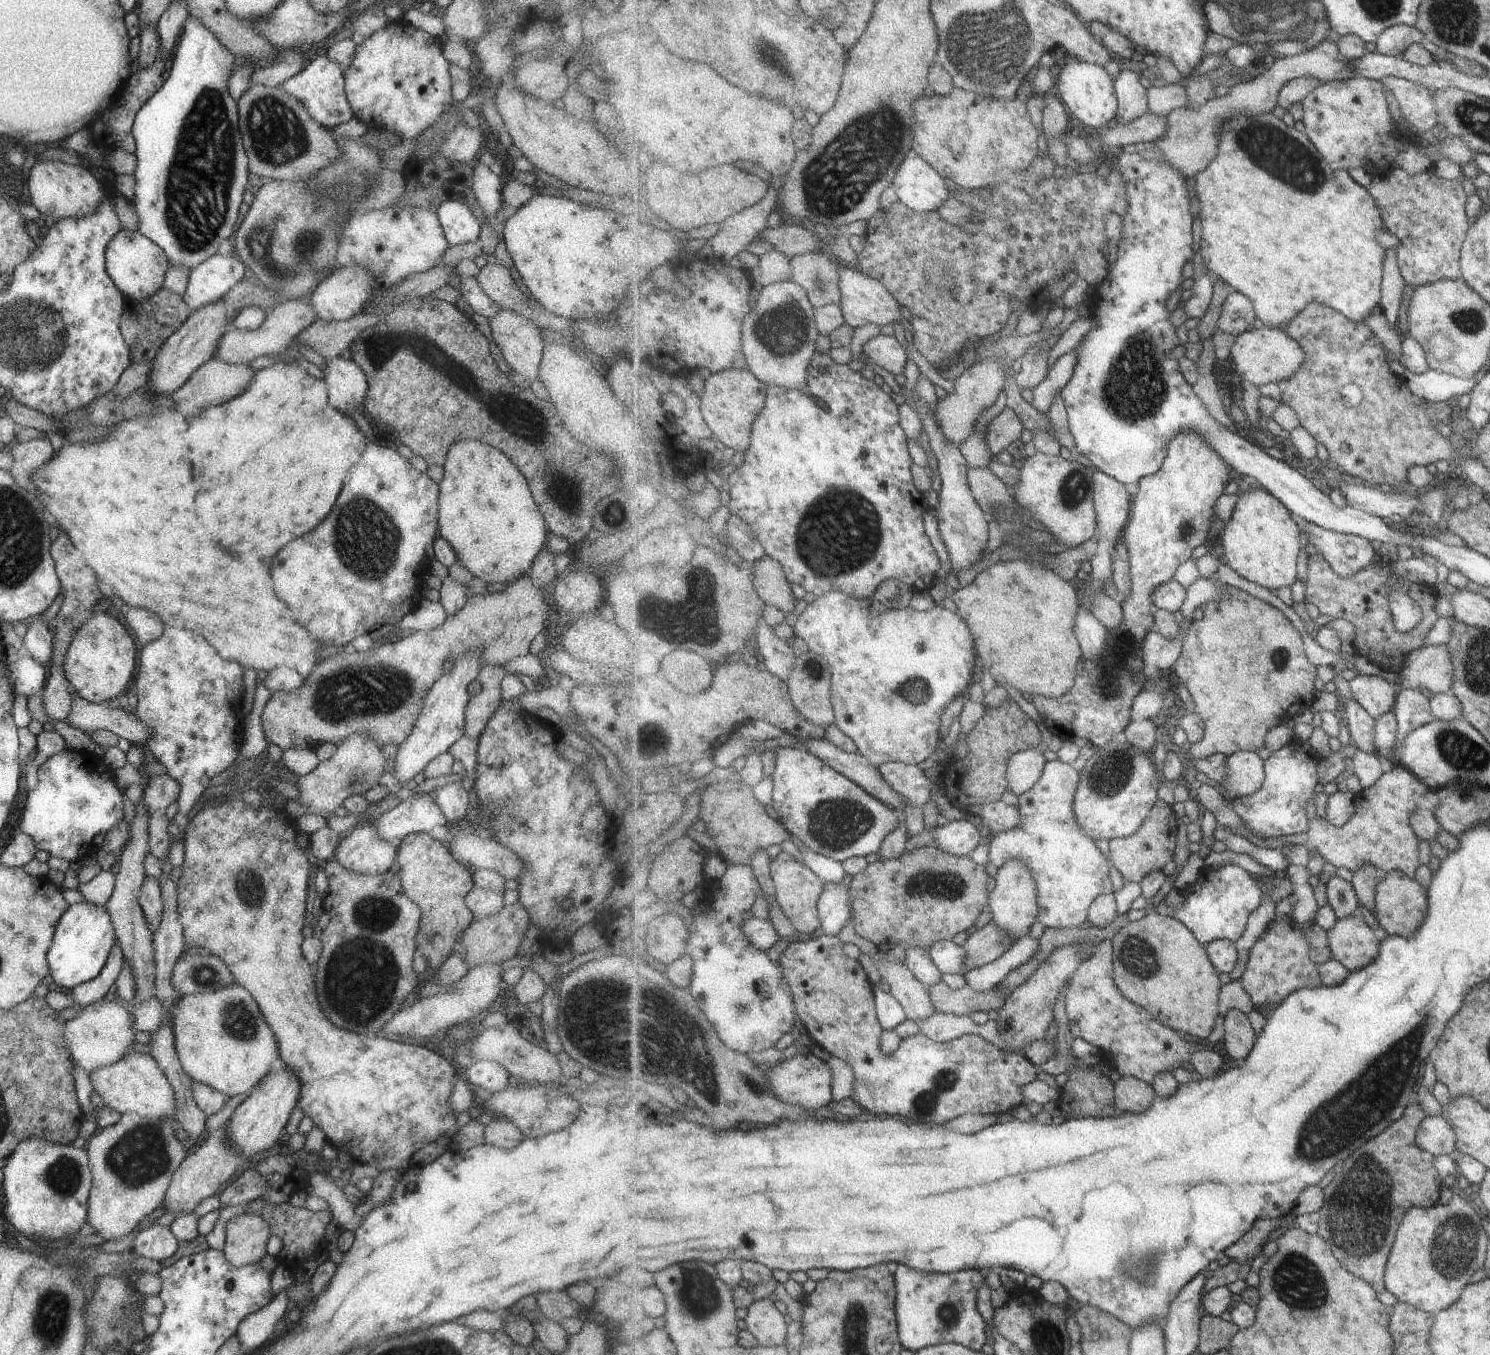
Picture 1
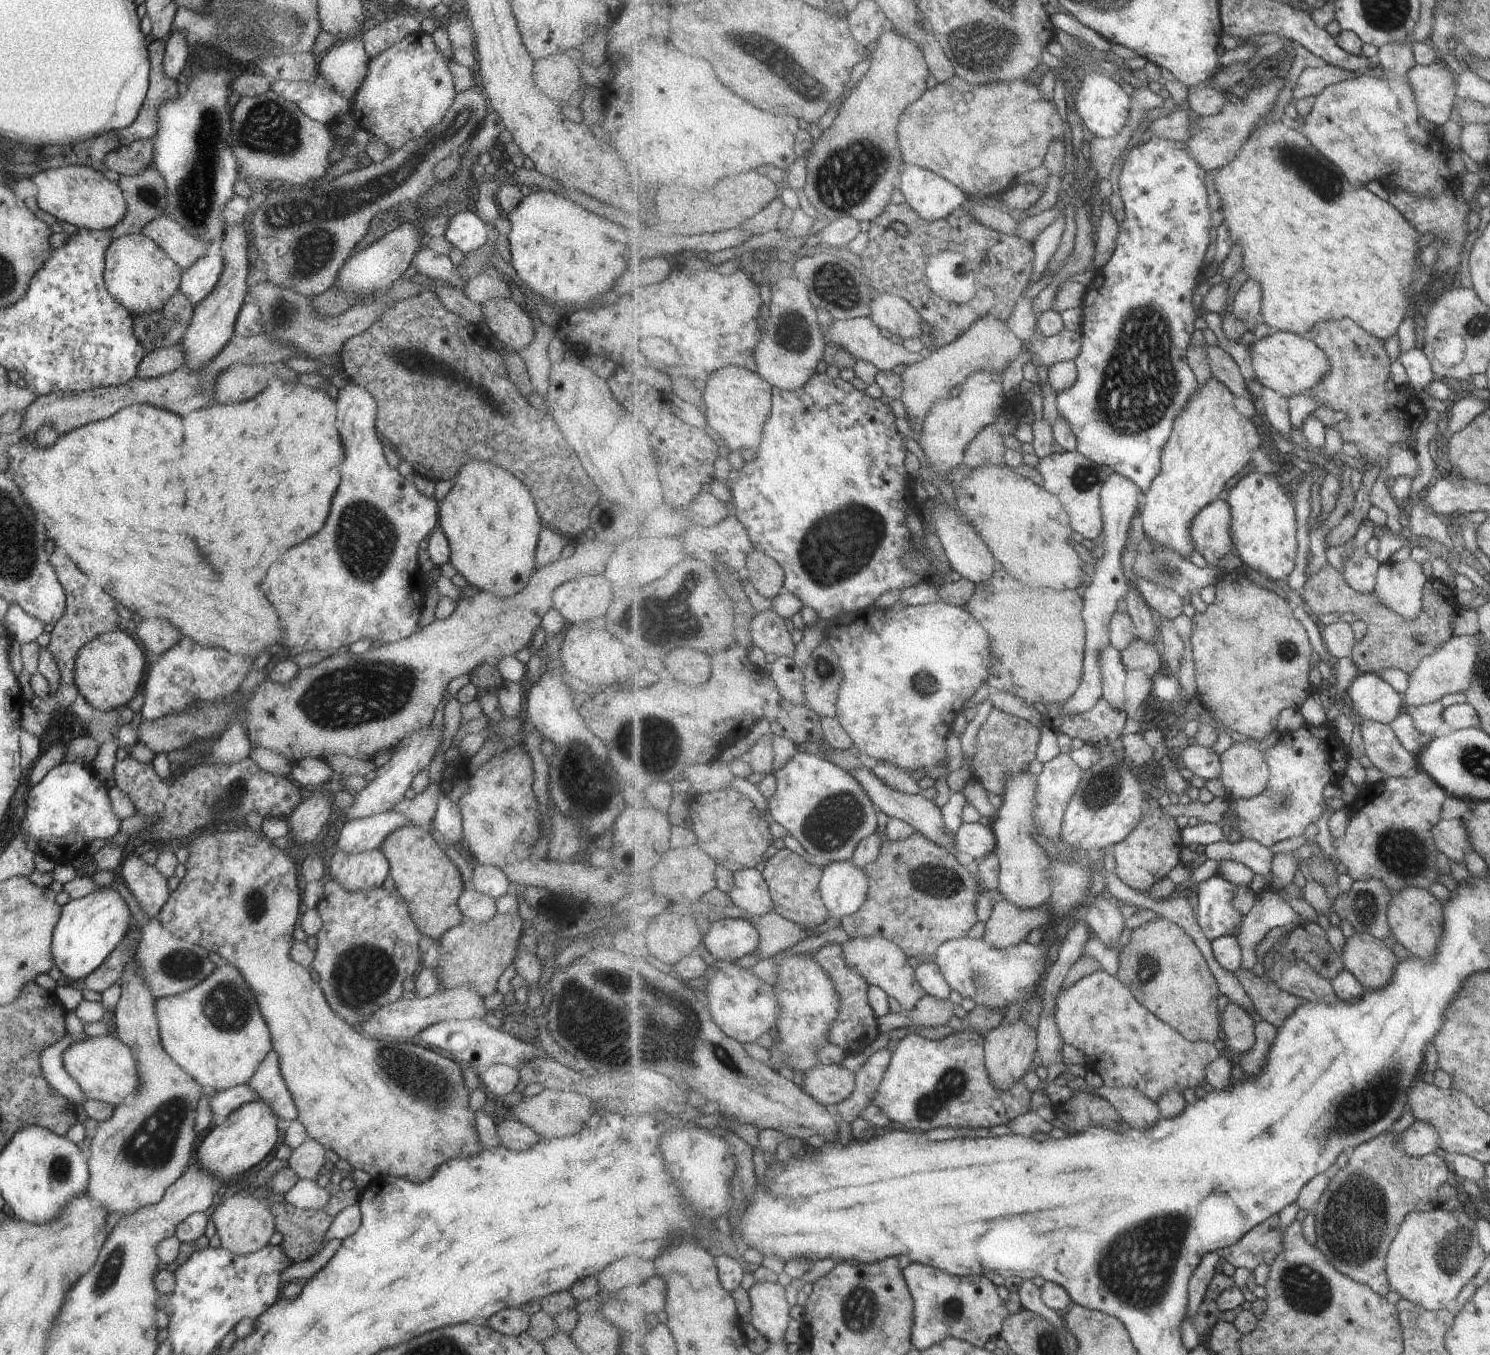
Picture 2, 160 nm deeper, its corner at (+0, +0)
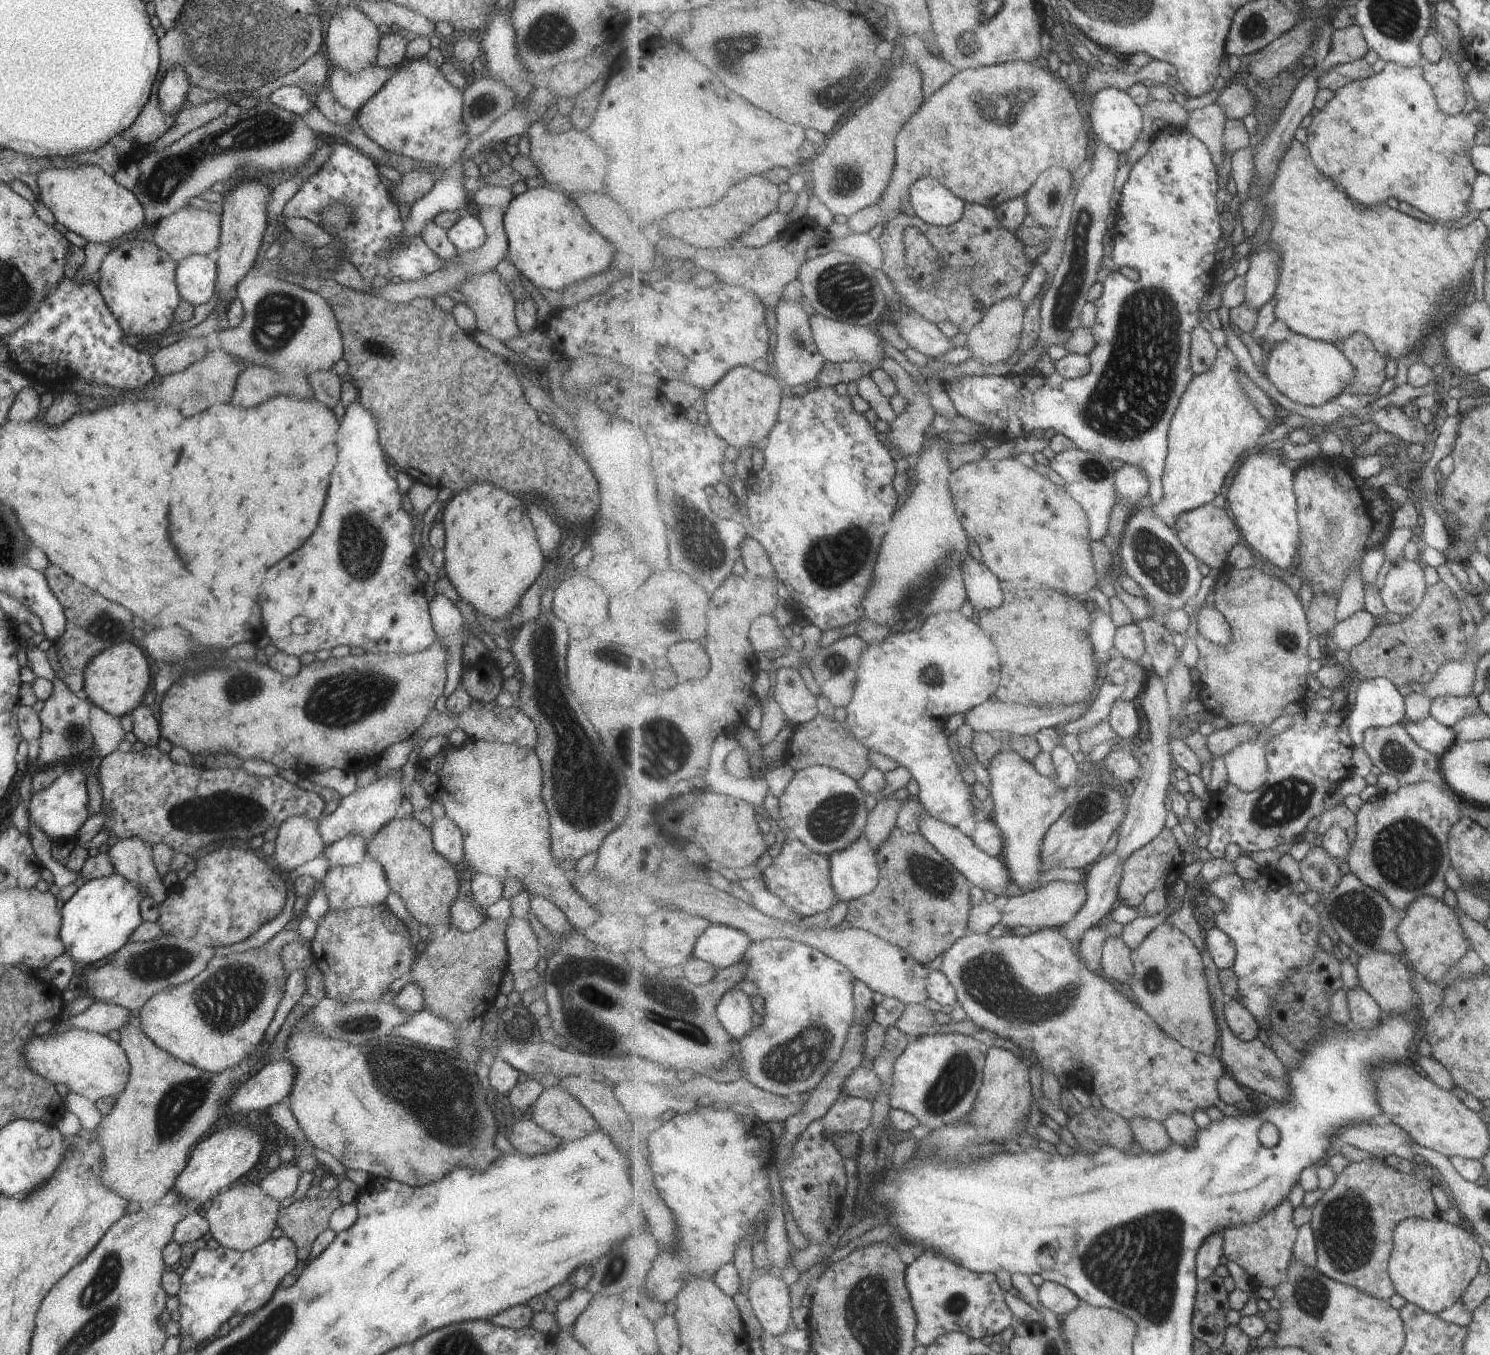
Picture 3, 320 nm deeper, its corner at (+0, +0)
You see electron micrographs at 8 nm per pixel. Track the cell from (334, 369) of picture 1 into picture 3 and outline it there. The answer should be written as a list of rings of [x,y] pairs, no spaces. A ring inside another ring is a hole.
[[[357,401],[346,406],[343,418],[339,422],[339,452],[337,452],[337,464],[333,466],[333,474],[329,480],[329,488],[327,488],[327,498],[317,522],[317,528],[313,530],[313,534],[291,554],[287,554],[283,560],[279,560],[277,564],[273,564],[271,568],[267,568],[267,572],[263,574],[261,580],[261,594],[259,594],[259,602],[261,602],[261,624],[265,634],[269,636],[269,640],[273,642],[273,646],[281,652],[287,652],[293,656],[301,656],[303,652],[319,652],[319,650],[331,650],[333,646],[345,644],[345,646],[357,646],[364,652],[377,653],[403,653],[411,654],[419,652],[427,648],[436,639],[426,602],[419,597],[422,584],[415,579],[415,552],[411,543],[411,530],[413,530],[412,518],[401,507],[401,497],[405,494],[399,494],[395,479],[391,478],[387,473],[385,465],[384,452],[378,443],[377,428],[373,415],[365,410]],[[367,578],[377,578],[377,582],[351,582],[351,580],[367,580]]]

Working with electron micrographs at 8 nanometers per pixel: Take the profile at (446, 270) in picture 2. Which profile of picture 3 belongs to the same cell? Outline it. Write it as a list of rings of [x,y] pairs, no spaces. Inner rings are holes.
[[[346,143],[327,145],[331,148],[327,160],[289,198],[283,207],[281,219],[298,216],[315,220],[317,224],[320,222],[332,238],[341,241],[340,250],[344,253],[343,256],[353,264],[362,280],[383,276],[395,277],[401,281],[416,281],[439,269],[443,260],[426,247],[419,235],[397,241],[402,236],[399,212],[388,195],[387,183],[381,182],[379,178],[376,160]],[[345,202],[349,214],[346,227],[319,220],[320,216],[317,214],[326,207],[332,203]]]

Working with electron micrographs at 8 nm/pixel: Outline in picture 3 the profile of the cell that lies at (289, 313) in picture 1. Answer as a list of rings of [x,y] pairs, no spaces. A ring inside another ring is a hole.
[[[499,205],[485,206],[479,210],[479,220],[481,220],[486,239],[485,242],[478,246],[474,251],[464,251],[457,255],[455,260],[451,260],[448,264],[439,268],[428,275],[424,275],[416,281],[399,281],[397,284],[387,283],[378,288],[366,286],[368,295],[375,295],[383,300],[394,303],[407,303],[415,297],[431,298],[437,294],[446,294],[449,289],[455,289],[456,286],[470,278],[471,275],[484,273],[485,271],[495,268],[496,264],[501,262],[501,259],[506,255],[508,249],[508,240],[504,231],[503,223],[501,224],[501,208]]]

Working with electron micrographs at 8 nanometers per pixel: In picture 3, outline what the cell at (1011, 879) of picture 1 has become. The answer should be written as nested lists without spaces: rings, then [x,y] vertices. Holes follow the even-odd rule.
[[[1001,751],[993,757],[988,768],[991,777],[990,792],[994,809],[992,819],[999,825],[1005,839],[1003,859],[1012,876],[1012,882],[1025,888],[1024,892],[1042,887],[1039,876],[1042,866],[1042,846],[1048,830],[1068,809],[1067,791],[1051,777],[1046,777],[1017,751]]]

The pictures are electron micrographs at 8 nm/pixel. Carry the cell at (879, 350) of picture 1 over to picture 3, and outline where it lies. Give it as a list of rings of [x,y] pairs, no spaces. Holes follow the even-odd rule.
[[[816,313],[810,315],[810,327],[814,336],[814,344],[817,345],[819,352],[826,358],[827,362],[863,361],[872,364],[875,369],[882,366],[886,356],[881,346],[883,338],[877,332],[876,325],[867,327],[852,325]]]

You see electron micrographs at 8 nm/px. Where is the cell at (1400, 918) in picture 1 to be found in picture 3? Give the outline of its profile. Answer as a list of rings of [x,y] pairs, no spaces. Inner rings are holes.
[[[1420,896],[1407,912],[1403,913],[1403,919],[1396,931],[1404,944],[1406,961],[1421,973],[1426,981],[1432,983],[1443,978],[1445,972],[1469,950],[1468,938],[1455,914],[1442,901],[1433,897]]]

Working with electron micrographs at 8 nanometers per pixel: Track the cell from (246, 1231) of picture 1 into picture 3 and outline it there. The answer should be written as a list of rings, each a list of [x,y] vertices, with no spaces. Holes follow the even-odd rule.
[[[256,1184],[228,1187],[215,1195],[205,1212],[208,1224],[208,1236],[213,1237],[219,1245],[236,1251],[244,1251],[268,1239],[271,1230],[276,1227],[276,1218],[280,1203],[272,1196],[265,1194]]]

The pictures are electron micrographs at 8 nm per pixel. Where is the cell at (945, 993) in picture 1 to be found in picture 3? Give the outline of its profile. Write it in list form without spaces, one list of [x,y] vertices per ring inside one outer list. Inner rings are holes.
[[[922,1004],[906,1005],[901,1018],[895,1022],[897,1030],[906,1035],[909,1043],[936,1032],[937,1023],[933,1012]]]

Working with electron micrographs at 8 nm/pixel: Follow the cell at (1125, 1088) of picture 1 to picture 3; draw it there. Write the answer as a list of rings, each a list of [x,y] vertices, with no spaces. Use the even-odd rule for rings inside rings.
[[[1141,1117],[1129,1122],[1138,1144],[1147,1153],[1159,1154],[1172,1147],[1172,1138],[1163,1123]]]

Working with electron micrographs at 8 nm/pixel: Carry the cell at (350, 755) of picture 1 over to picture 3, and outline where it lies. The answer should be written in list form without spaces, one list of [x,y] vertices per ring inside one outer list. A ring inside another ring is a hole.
[[[289,817],[279,826],[269,860],[279,875],[286,877],[297,866],[315,858],[324,844],[317,832],[317,819]]]

